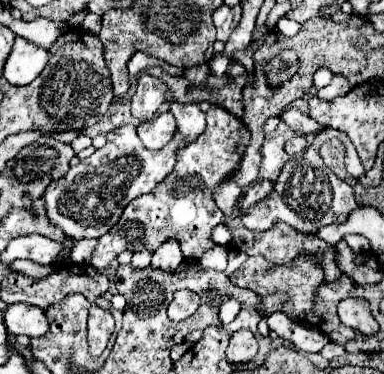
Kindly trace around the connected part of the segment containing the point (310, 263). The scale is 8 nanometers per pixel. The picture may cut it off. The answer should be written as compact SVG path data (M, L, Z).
M261 255L249 257L233 275L231 283L237 287L245 287L255 291L261 297L273 295L273 293L285 293L287 299L283 301L283 313L287 313L291 319L305 319L305 315L315 305L315 289L319 289L325 283L323 265L315 255L297 255L287 265L273 265L265 261Z

